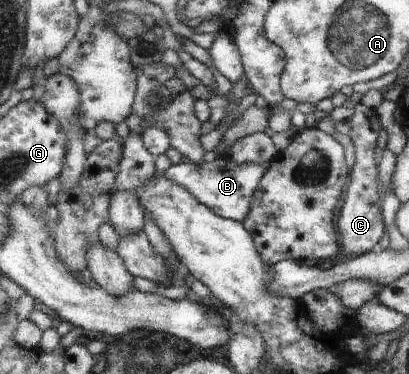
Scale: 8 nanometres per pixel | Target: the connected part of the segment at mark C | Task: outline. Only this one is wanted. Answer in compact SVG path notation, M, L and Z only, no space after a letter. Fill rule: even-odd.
M359 102L353 106L351 117L345 121L350 127L347 136L354 147L354 163L350 172L350 184L343 193L343 204L340 204L337 222L343 248L342 256L354 257L376 250L377 242L385 232L381 218L381 199L377 192L378 170L373 160L375 139L381 130L377 117L376 109Z

